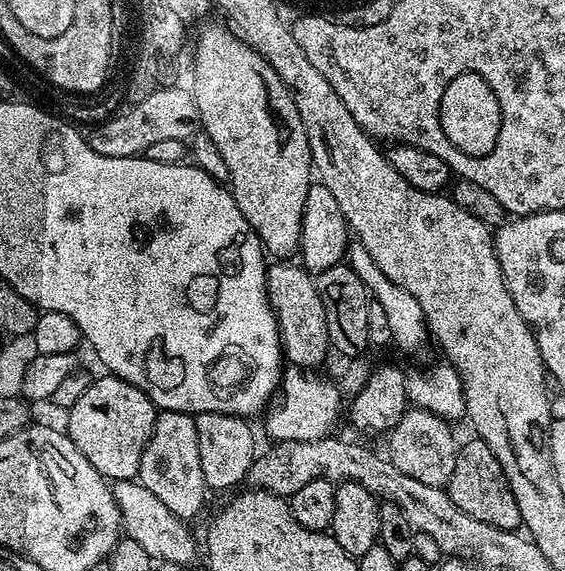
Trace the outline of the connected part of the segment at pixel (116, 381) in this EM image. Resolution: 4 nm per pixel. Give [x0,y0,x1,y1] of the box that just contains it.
[65,376,157,482]

